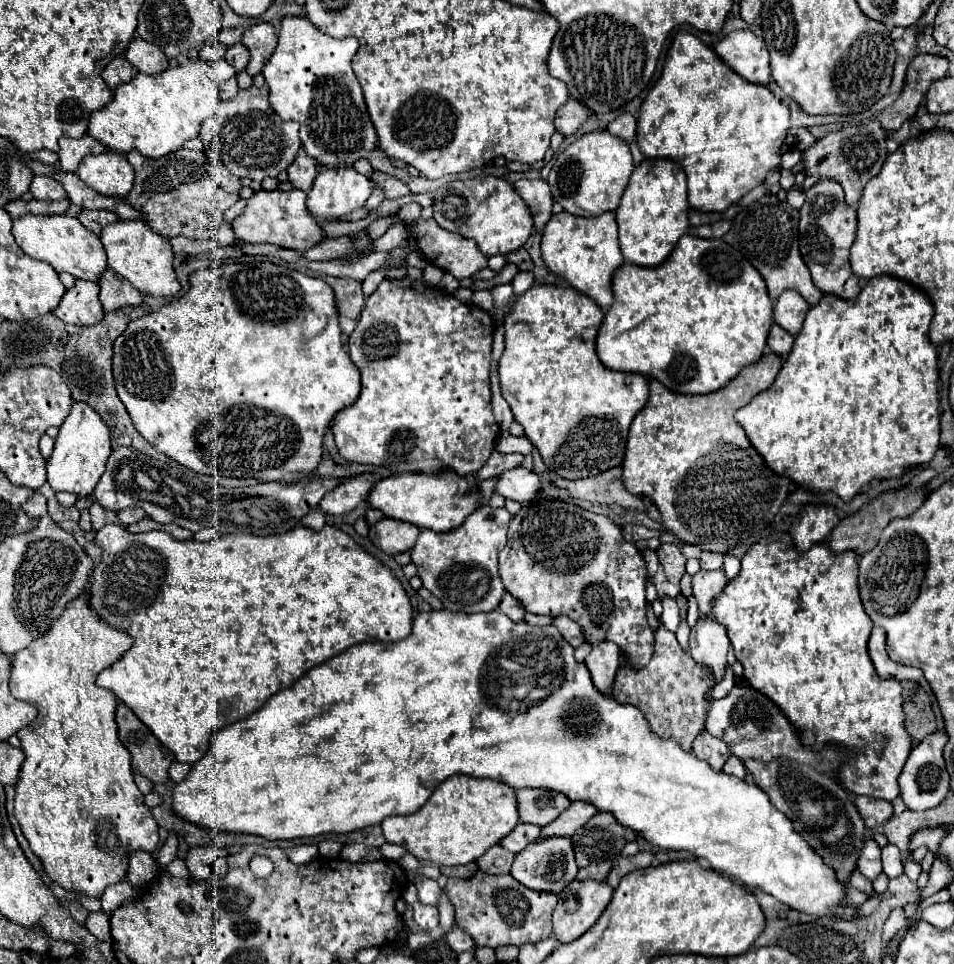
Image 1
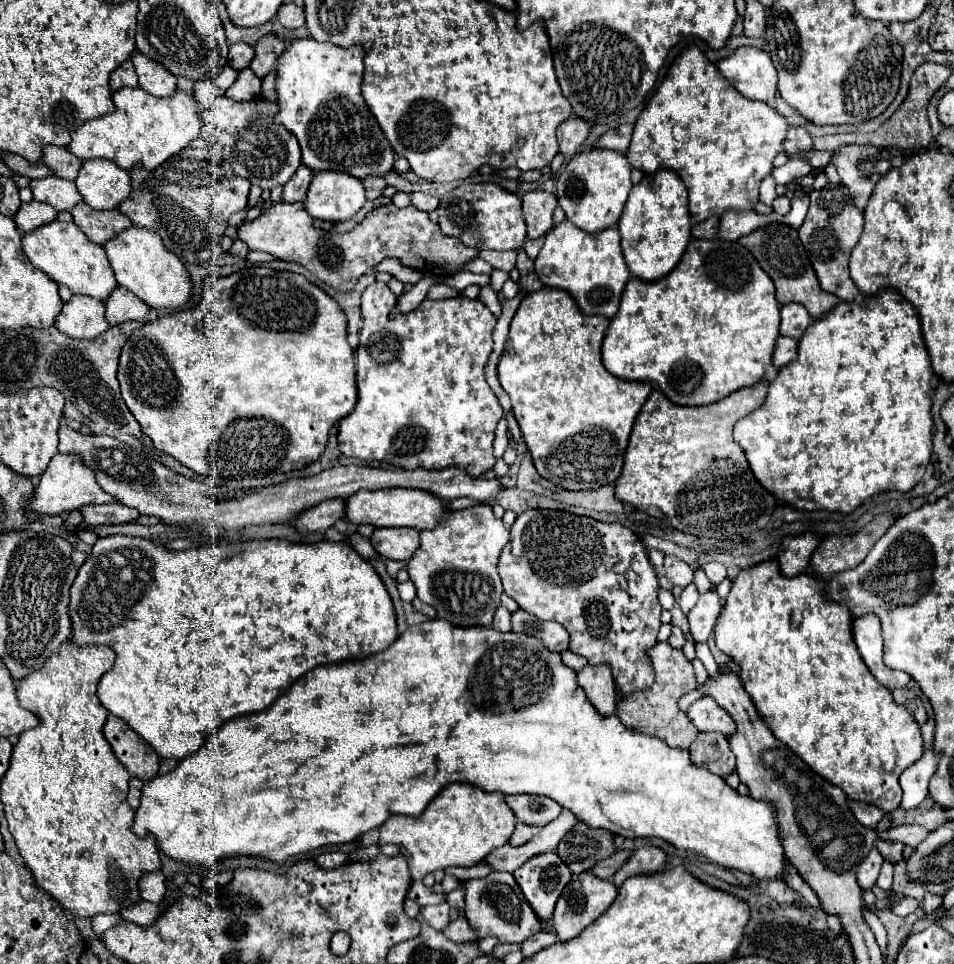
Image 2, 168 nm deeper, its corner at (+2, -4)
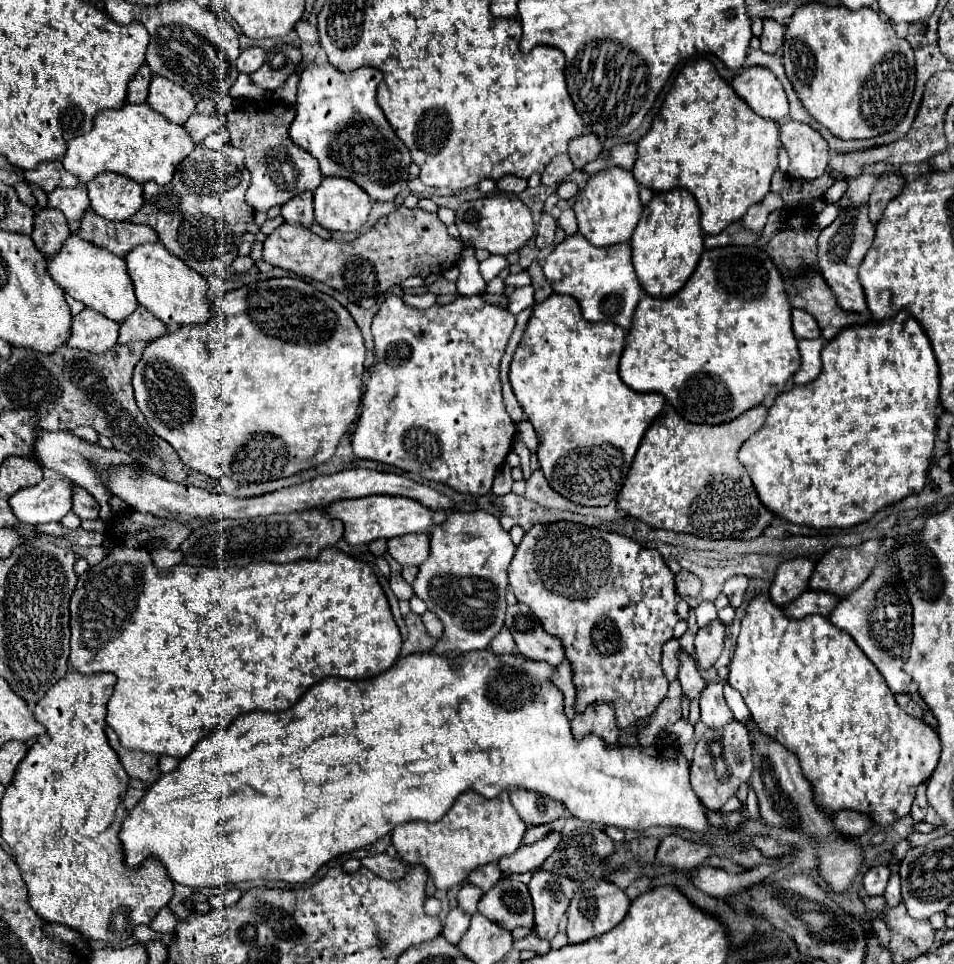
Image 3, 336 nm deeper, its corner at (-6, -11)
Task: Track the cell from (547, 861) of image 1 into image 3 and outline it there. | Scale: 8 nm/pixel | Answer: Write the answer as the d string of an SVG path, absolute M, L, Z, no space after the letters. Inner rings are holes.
M537 871L529 883L535 905L535 933L551 941L557 935L561 915L567 911L577 883L547 871Z

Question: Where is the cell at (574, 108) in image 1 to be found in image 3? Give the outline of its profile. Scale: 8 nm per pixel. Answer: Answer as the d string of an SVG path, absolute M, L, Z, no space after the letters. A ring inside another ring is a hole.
M593 133L581 135L569 143L569 157L571 157L575 169L581 169L583 165L595 161L601 151L603 151L601 141Z

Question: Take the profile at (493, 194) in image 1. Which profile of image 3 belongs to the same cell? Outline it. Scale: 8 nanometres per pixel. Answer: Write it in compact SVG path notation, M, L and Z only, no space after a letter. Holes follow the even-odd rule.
M491 195L477 201L465 201L457 211L457 227L461 239L475 249L487 249L493 255L509 255L519 251L533 235L535 223L525 203L507 195Z

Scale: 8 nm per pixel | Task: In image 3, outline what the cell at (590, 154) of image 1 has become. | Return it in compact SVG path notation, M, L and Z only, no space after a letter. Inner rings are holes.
M613 167L613 169L599 171L587 181L585 189L577 195L573 211L577 215L579 233L585 235L585 239L595 247L625 243L631 239L633 229L637 227L643 211L643 205L639 201L639 185L635 177L625 169Z

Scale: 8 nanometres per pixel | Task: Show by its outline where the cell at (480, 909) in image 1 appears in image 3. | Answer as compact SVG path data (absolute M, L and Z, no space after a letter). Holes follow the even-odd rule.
M505 879L495 883L479 901L479 913L505 929L533 927L533 903L525 883Z

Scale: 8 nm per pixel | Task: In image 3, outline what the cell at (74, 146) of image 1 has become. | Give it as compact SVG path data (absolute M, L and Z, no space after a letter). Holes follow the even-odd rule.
M45 161L37 169L23 171L23 175L25 175L25 183L29 183L33 187L39 187L45 193L51 193L57 187L75 187L75 185L79 185L77 177L69 175L61 167L61 161Z

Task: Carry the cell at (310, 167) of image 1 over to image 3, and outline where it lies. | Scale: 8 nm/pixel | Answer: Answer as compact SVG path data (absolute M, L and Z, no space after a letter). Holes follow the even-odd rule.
M301 193L281 207L281 217L285 223L297 223L303 227L313 225L313 193Z

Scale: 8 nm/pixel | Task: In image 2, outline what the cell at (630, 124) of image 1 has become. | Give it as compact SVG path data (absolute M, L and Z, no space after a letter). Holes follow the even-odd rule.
M621 124L619 128L605 132L605 134L595 142L595 146L597 146L597 148L617 150L617 152L623 152L623 154L625 154L627 148L629 148L629 142L631 142L631 132L633 132L633 126L631 126L631 124Z

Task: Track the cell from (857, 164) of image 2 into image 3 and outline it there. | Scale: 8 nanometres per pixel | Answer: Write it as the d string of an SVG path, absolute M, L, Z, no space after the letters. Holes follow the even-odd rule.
M885 173L883 179L873 187L867 207L869 207L869 219L871 219L875 225L877 225L877 221L881 219L887 203L889 203L893 197L901 195L903 185L905 185L905 179L903 179L903 177L899 177L899 175L895 175L895 173Z

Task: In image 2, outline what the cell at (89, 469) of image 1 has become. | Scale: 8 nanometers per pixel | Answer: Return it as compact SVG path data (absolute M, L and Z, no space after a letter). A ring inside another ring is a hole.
M55 454L47 466L47 470L41 474L41 482L35 488L35 496L33 502L29 506L29 518L35 520L37 516L43 514L59 514L59 512L73 512L73 510L81 510L83 506L89 504L107 504L113 502L113 496L109 496L107 492L101 490L101 486L97 484L97 480L93 478L93 470L89 470L89 466L85 466L85 462L81 462L79 454Z

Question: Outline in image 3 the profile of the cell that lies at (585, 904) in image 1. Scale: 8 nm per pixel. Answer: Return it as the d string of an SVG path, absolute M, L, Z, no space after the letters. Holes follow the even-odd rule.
M601 879L597 881L595 887L589 887L589 889L579 889L571 903L569 903L569 909L567 909L567 915L569 915L569 925L567 925L567 935L569 935L569 943L583 943L591 937L599 937L607 931L611 931L613 927L617 927L627 911L629 911L629 905L631 905L631 899L625 895L625 891L621 891L617 885L609 883L607 879Z

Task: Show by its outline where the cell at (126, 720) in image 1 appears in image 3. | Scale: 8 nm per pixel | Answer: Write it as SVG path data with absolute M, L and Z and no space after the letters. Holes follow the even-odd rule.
M109 725L105 727L105 733L107 733L107 739L109 739L109 745L117 751L119 761L125 767L129 777L139 779L139 781L143 781L147 785L157 781L161 771L159 771L159 759L155 755L145 753L145 751L129 751L129 749L121 747L121 743L117 739L117 733Z

